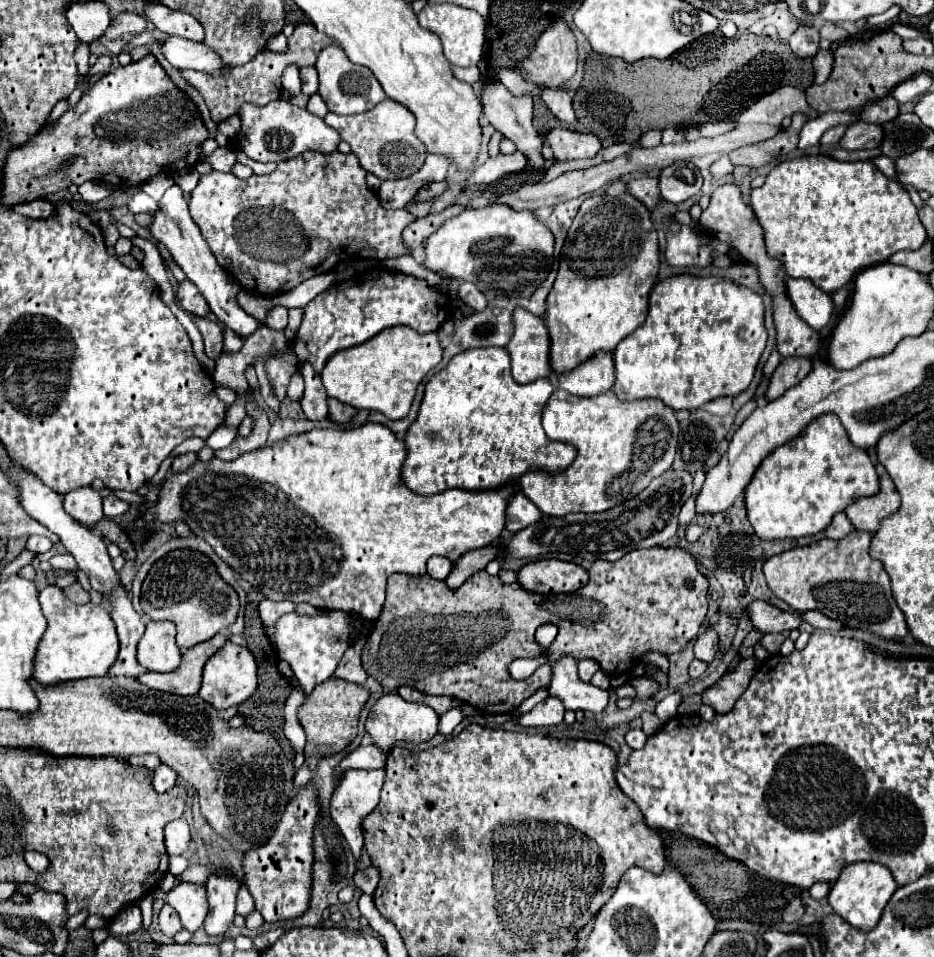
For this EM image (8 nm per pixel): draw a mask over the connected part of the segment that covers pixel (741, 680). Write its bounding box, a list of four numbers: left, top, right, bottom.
[702,657,756,713]

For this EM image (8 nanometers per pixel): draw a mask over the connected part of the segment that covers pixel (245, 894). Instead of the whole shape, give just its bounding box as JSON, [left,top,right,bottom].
[236,885,254,917]

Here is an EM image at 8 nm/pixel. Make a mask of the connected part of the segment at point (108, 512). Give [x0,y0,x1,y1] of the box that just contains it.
[102,495,128,519]

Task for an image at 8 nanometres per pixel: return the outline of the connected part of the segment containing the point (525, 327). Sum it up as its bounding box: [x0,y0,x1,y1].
[506,309,550,385]

